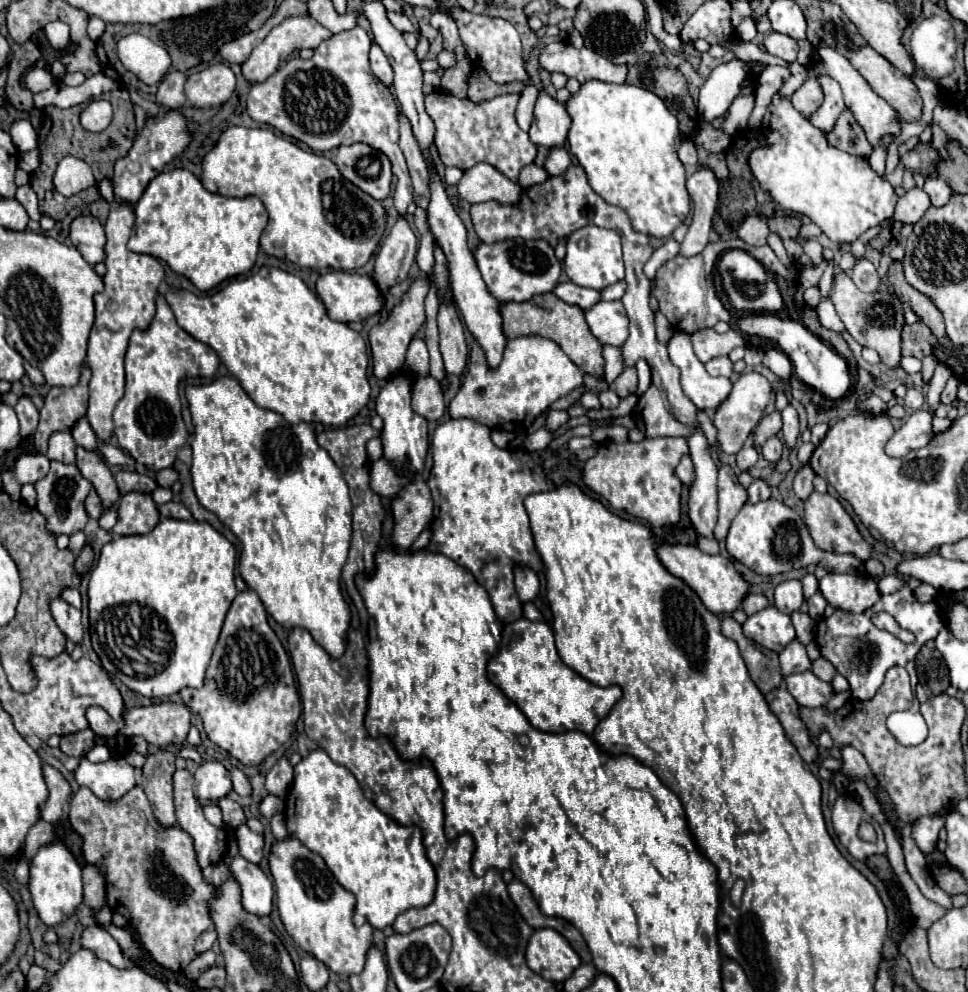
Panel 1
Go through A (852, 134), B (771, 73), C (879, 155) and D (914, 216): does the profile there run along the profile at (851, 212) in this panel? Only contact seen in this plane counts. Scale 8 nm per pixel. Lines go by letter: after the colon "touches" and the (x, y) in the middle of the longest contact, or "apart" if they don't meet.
A: touches (843, 150)
B: touches (766, 110)
C: touches (873, 170)
D: touches (894, 209)

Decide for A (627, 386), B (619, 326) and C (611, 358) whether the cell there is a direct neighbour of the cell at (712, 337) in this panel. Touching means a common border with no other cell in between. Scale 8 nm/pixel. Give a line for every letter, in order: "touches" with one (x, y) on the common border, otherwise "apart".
A: apart
B: apart
C: apart

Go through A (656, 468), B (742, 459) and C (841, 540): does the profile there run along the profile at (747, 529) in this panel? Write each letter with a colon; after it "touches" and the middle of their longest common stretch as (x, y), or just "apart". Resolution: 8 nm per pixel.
A: apart
B: apart
C: touches (811, 536)

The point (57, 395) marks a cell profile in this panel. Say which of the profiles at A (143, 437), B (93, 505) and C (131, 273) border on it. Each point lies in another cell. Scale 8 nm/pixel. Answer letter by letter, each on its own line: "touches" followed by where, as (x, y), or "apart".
A: apart
B: apart
C: touches (88, 387)

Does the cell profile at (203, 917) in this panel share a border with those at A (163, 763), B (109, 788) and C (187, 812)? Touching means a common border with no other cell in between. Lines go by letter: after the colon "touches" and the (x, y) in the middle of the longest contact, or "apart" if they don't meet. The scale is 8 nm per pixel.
A: touches (152, 810)
B: touches (102, 798)
C: touches (193, 845)

